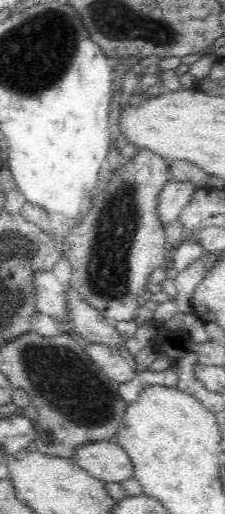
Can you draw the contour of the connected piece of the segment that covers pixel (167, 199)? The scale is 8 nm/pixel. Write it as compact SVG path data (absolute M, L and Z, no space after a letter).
M168 180L162 186L158 194L155 212L164 228L170 227L177 221L178 214L186 207L194 190L196 187L193 186L193 183L185 181Z

